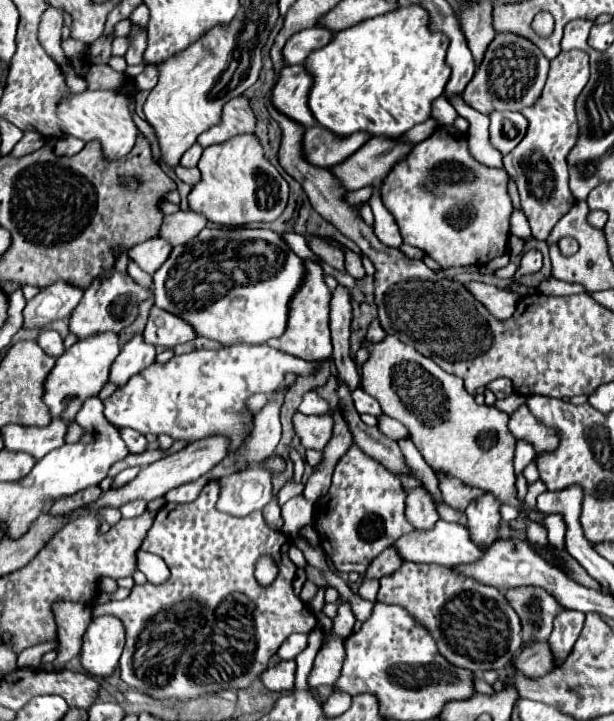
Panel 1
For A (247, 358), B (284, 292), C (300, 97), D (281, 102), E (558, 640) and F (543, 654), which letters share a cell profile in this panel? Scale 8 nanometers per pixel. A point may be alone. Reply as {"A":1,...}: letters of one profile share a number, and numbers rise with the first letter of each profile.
{"A":1,"B":2,"C":3,"D":3,"E":4,"F":5}

